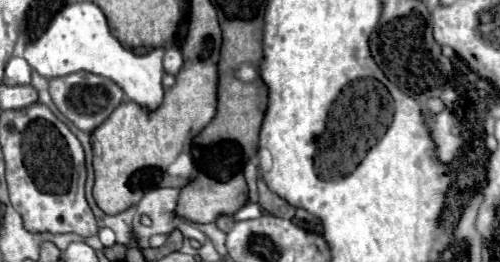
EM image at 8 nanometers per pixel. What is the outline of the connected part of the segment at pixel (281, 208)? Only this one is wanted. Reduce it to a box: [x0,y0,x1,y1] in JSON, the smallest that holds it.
[257,179,295,219]

